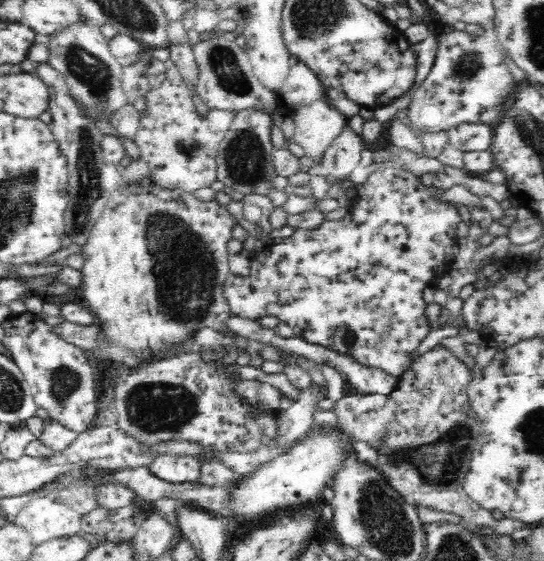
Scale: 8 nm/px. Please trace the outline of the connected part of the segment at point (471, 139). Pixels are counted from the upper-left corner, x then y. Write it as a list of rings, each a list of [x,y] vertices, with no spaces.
[[[461,124],[446,133],[449,145],[461,152],[487,151],[492,144],[492,128],[487,124]]]

